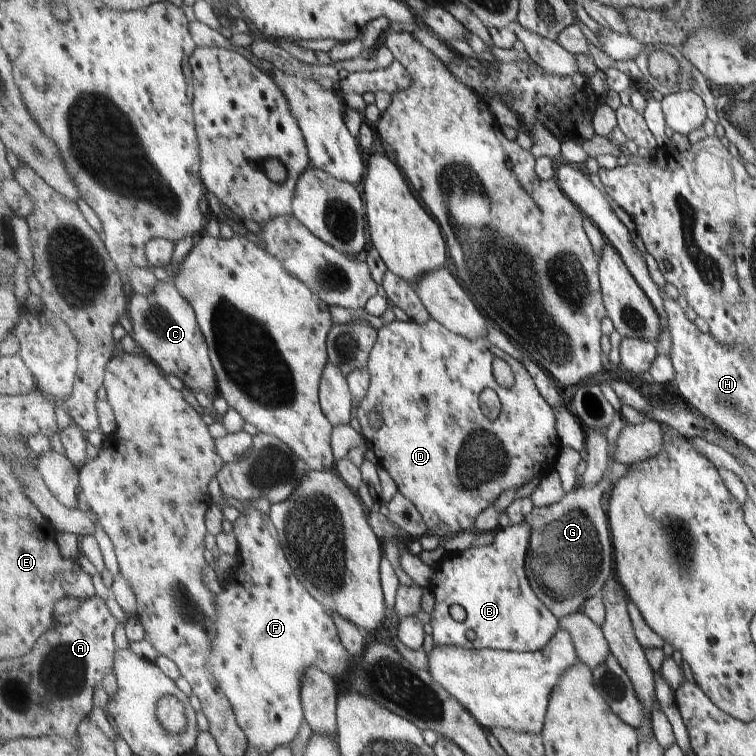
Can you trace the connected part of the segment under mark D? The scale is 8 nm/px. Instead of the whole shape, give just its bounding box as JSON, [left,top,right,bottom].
[356,318,561,537]

